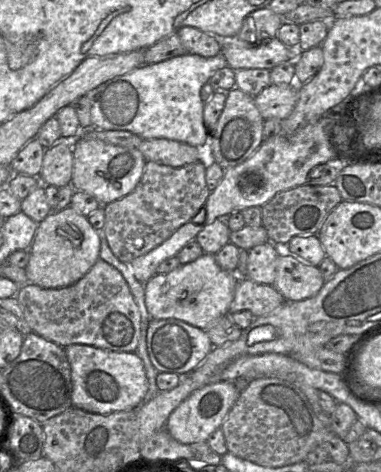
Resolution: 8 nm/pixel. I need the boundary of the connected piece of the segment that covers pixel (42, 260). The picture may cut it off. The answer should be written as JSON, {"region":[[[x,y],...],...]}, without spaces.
{"region":[[[71,206],[60,212],[51,212],[38,223],[38,227],[29,249],[30,258],[25,268],[28,282],[41,288],[60,289],[79,281],[99,259],[100,239],[97,230],[89,223],[86,216],[78,214]]]}

